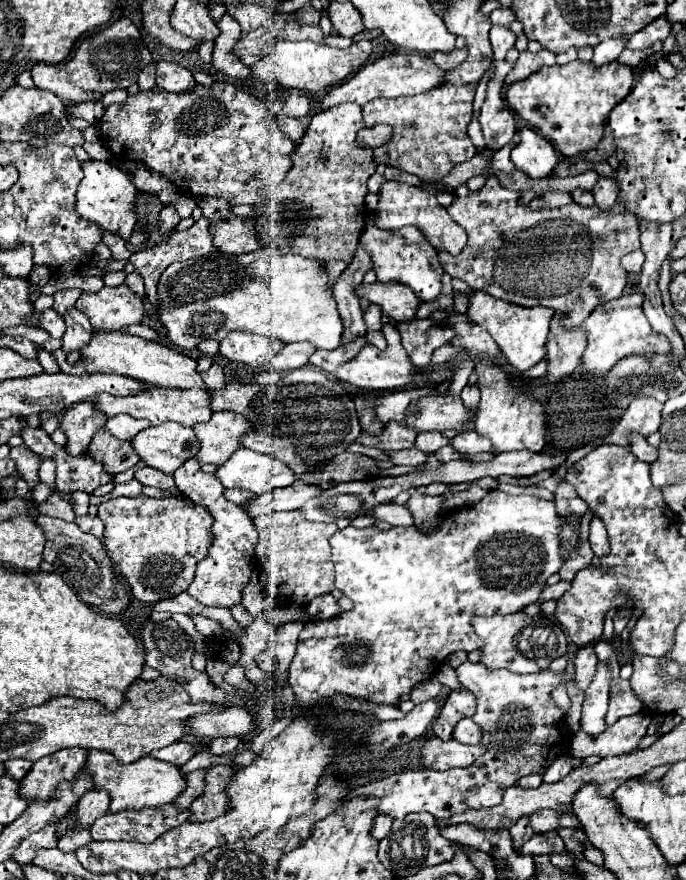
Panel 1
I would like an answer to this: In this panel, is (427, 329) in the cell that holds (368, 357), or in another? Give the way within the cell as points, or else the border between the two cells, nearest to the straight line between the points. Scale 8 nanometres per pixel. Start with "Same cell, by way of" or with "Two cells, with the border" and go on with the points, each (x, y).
Two cells, with the border (395, 324), (396, 329), (401, 335), (403, 348), (407, 351), (411, 362), (418, 368)

